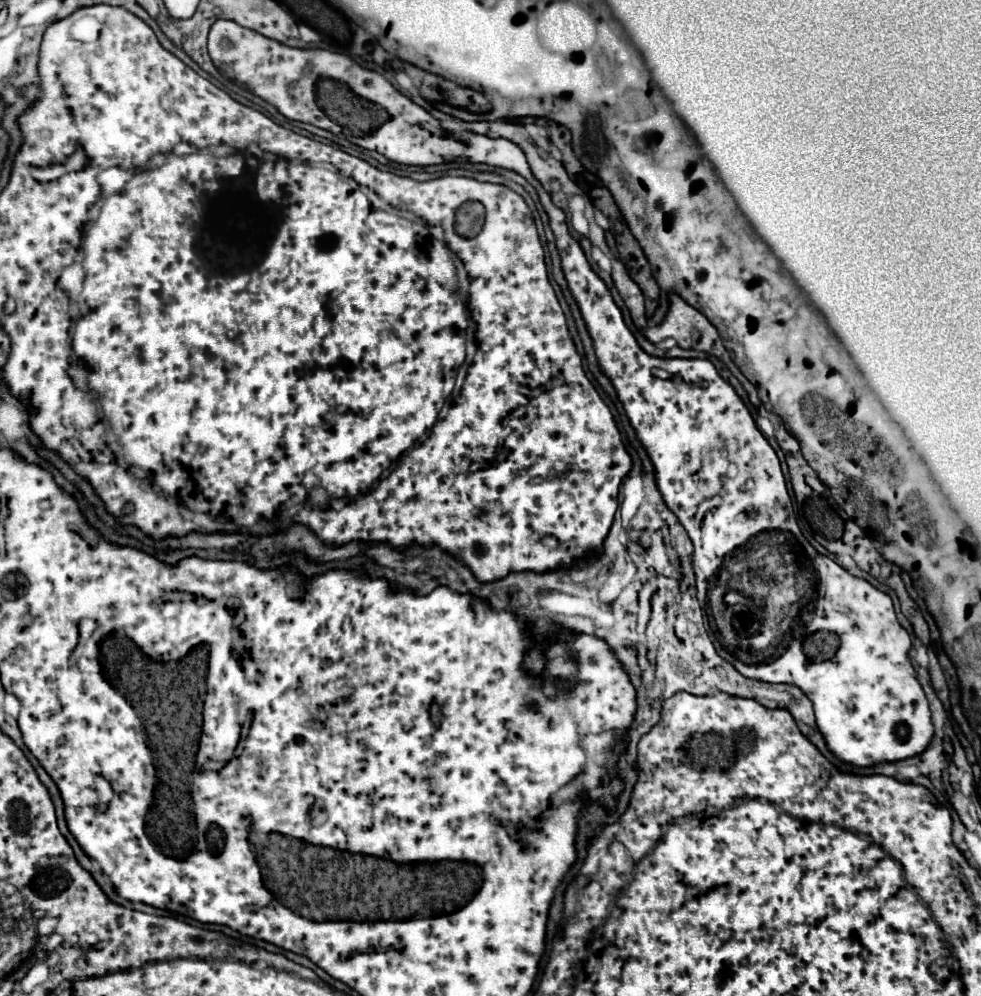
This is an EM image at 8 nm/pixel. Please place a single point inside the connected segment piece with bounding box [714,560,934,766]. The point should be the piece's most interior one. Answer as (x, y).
(870, 707)

